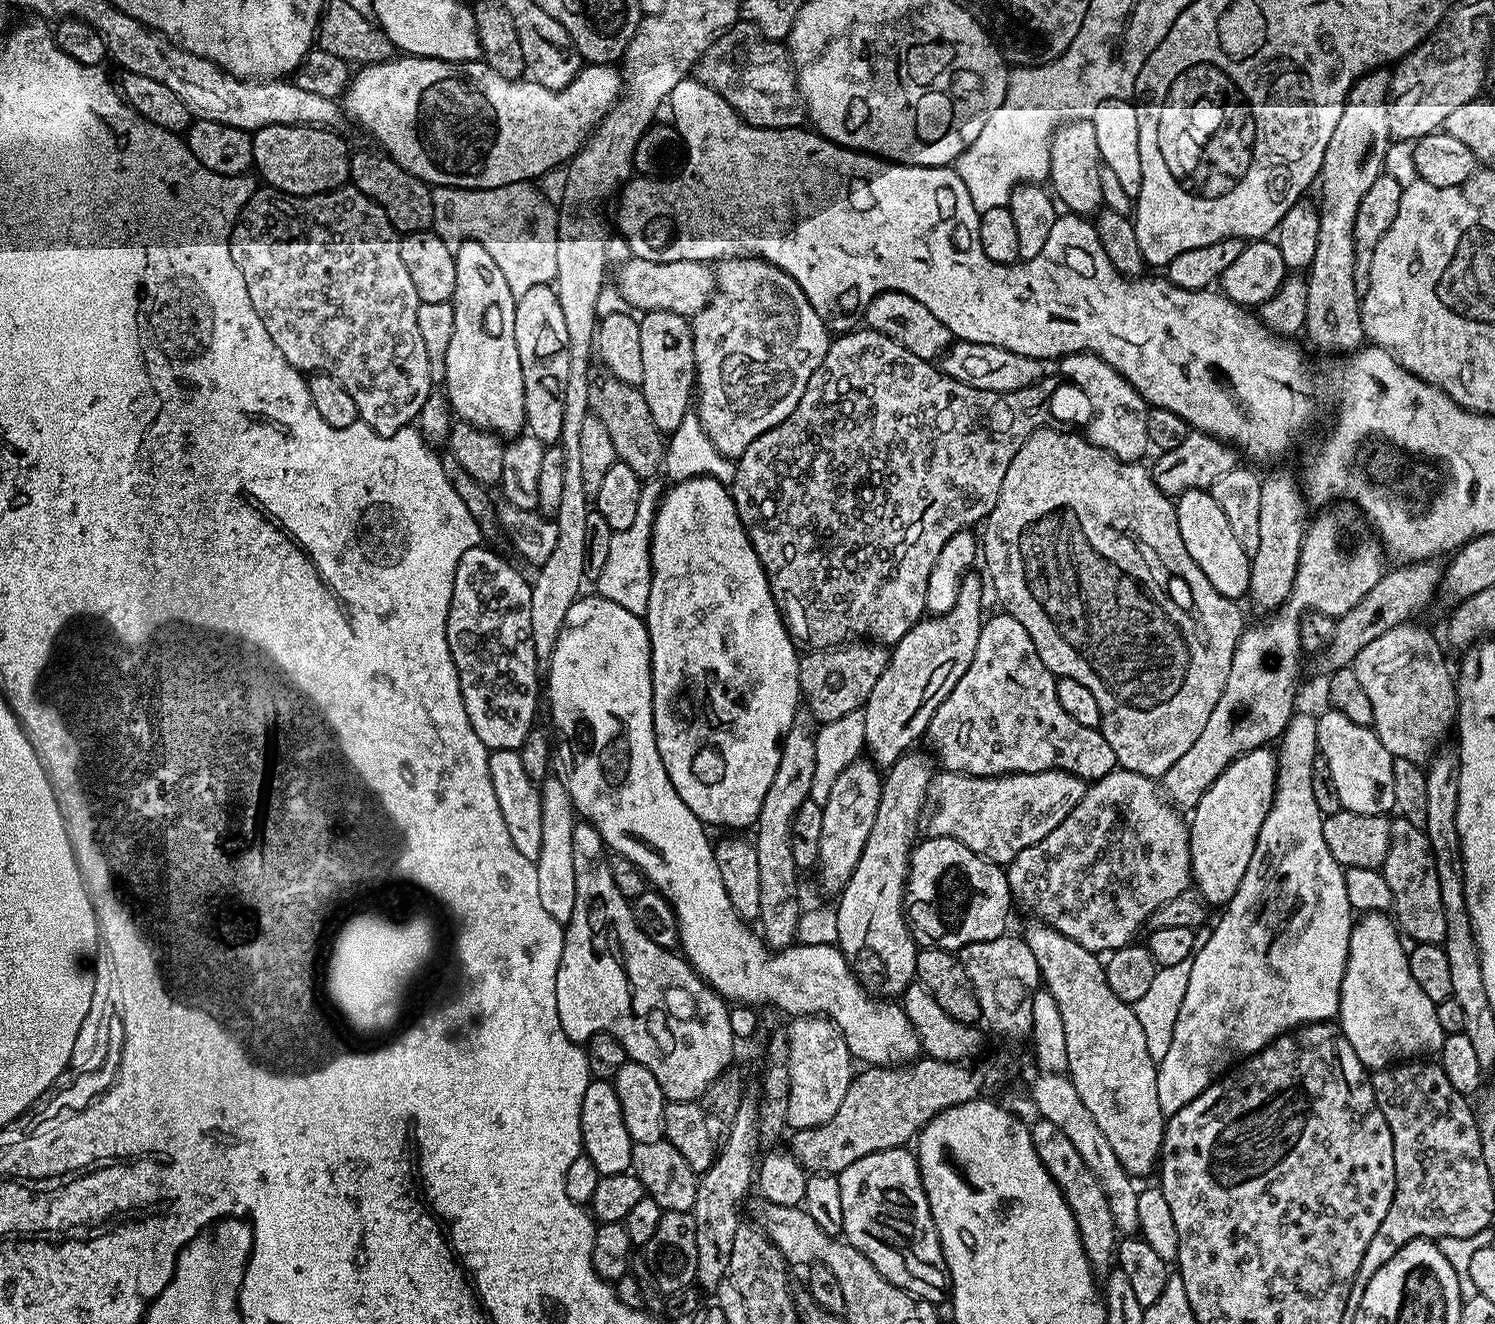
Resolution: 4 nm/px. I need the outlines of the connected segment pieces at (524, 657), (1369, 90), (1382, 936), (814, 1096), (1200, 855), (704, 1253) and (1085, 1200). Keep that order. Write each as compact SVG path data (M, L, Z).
M488 546L468 548L458 558L458 570L452 572L454 590L446 622L446 638L460 679L462 702L478 734L480 743L490 750L519 749L536 720L536 699L542 696L542 676L536 673L538 661L534 654L534 638L530 634L530 594L532 585L514 565Z
M1373 70L1358 77L1342 106L1342 118L1338 118L1338 127L1322 158L1318 177L1318 246L1314 250L1314 262L1306 269L1306 322L1302 332L1308 335L1314 347L1324 352L1347 354L1359 349L1366 340L1360 317L1361 293L1357 292L1354 282L1354 222L1362 198L1386 168L1392 140L1388 117L1389 79L1389 73L1384 70Z
M1366 912L1353 923L1346 970L1340 987L1338 1023L1340 1029L1346 1034L1346 1042L1354 1046L1354 1054L1358 1054L1358 1058L1369 1070L1391 1068L1393 1064L1423 1057L1420 1056L1423 1052L1436 1054L1444 1045L1446 1033L1438 1023L1437 1004L1430 998L1426 998L1426 993L1419 988L1418 982L1414 982L1414 974L1410 974L1408 961L1409 949L1404 948L1403 943L1405 944L1405 941L1391 915L1382 912Z
M821 1014L818 1016L797 1016L791 1021L792 1025L787 1025L786 1031L789 1038L789 1078L790 1078L790 1092L789 1092L789 1105L786 1108L787 1127L795 1130L797 1128L813 1128L814 1126L822 1126L822 1122L830 1122L830 1118L834 1118L834 1114L838 1114L838 1106L842 1106L842 1098L846 1098L846 1090L852 1084L854 1075L854 1057L850 1054L850 1050L846 1046L846 1038L844 1032L827 1016Z
M1268 746L1242 754L1234 762L1230 762L1230 766L1222 770L1222 774L1218 774L1218 778L1206 790L1206 794L1202 794L1202 798L1191 813L1188 837L1192 884L1206 897L1209 905L1227 905L1238 890L1238 882L1242 882L1242 874L1246 874L1246 866L1250 866L1250 854L1254 854L1254 842L1258 842L1258 830L1262 830L1262 822L1266 822L1266 814L1276 793L1277 759L1277 753Z
M745 1096L739 1104L738 1113L734 1116L734 1122L731 1124L730 1134L724 1145L721 1145L716 1158L711 1167L707 1169L697 1181L695 1206L691 1210L692 1217L695 1219L695 1233L697 1235L698 1265L696 1269L695 1283L697 1287L708 1294L715 1293L717 1286L727 1277L730 1264L731 1247L734 1246L734 1237L740 1227L738 1221L738 1203L741 1204L745 1198L751 1184L753 1187L756 1174L756 1157L754 1154L758 1148L760 1150L761 1140L758 1130L759 1112L757 1099L752 1096Z
M1040 1118L1037 1121L1037 1124L1031 1125L1034 1150L1038 1154L1038 1158L1042 1158L1042 1166L1046 1166L1046 1170L1062 1190L1062 1194L1074 1214L1082 1250L1086 1250L1086 1258L1090 1262L1093 1273L1100 1278L1107 1277L1114 1267L1118 1247L1118 1231L1113 1215L1110 1214L1106 1194L1103 1193L1098 1178L1091 1173L1090 1167L1082 1162L1081 1155L1074 1150L1074 1145L1066 1134L1050 1120Z

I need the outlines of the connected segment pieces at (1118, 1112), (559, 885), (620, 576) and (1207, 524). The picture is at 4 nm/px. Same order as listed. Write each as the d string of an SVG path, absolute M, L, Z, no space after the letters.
M1032 922L1032 925L1025 932L1022 932L1022 939L1026 942L1026 946L1030 946L1030 954L1034 954L1034 962L1038 962L1043 987L1050 994L1054 994L1054 998L1058 1002L1058 1011L1062 1014L1062 1026L1066 1030L1066 1054L1068 1055L1067 1075L1071 1077L1074 1088L1078 1090L1078 1097L1082 1100L1083 1105L1090 1110L1095 1121L1098 1122L1099 1129L1106 1134L1106 1139L1110 1142L1111 1149L1118 1156L1121 1166L1125 1168L1128 1175L1132 1178L1139 1178L1138 1176L1146 1175L1151 1168L1153 1171L1157 1167L1162 1155L1166 1117L1162 1106L1158 1102L1158 1074L1156 1073L1158 1061L1150 1058L1150 1049L1146 1046L1146 1034L1142 1034L1142 1025L1136 1017L1135 1007L1126 1002L1122 1002L1122 998L1118 998L1118 994L1114 994L1114 990L1110 990L1110 982L1106 982L1106 974L1104 973L1104 964L1102 963L1101 957L1097 953L1086 950L1086 946L1078 946L1078 942L1066 938L1066 934L1054 930L1051 926L1043 922Z
M552 774L539 785L542 798L542 847L534 861L538 874L538 898L540 908L557 923L566 924L574 912L574 826L578 813L572 806L567 783L559 775Z
M658 478L645 481L639 492L637 517L633 525L624 531L613 533L610 542L610 554L602 574L594 582L597 593L607 600L618 603L635 616L643 617L648 610L650 596L650 578L652 577L652 559L649 557L649 546L652 544L653 520L657 506L663 499L664 485Z
M1195 488L1183 492L1175 501L1178 514L1178 530L1182 530L1182 542L1186 542L1186 550L1194 562L1210 578L1210 586L1218 590L1226 598L1240 602L1248 596L1250 586L1251 559L1242 550L1238 538L1234 538L1234 530L1230 530L1230 522L1226 522L1226 514L1222 514L1222 506L1214 502L1211 491Z

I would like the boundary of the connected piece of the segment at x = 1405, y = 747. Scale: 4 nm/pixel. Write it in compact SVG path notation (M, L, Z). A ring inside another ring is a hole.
M1416 622L1399 624L1394 630L1386 630L1379 638L1374 638L1370 646L1356 656L1351 665L1358 682L1366 689L1370 697L1370 706L1374 709L1372 728L1376 737L1390 750L1393 758L1406 758L1421 766L1427 765L1438 752L1439 745L1448 732L1448 727L1456 724L1456 682L1453 673L1448 673L1448 660L1440 649L1440 644Z

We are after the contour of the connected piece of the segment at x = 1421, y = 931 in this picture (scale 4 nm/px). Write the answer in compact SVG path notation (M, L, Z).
M1403 818L1393 819L1390 850L1386 854L1382 871L1386 886L1390 886L1391 911L1399 931L1416 944L1443 945L1446 938L1446 913L1442 910L1442 886L1438 886L1438 866L1425 829Z

